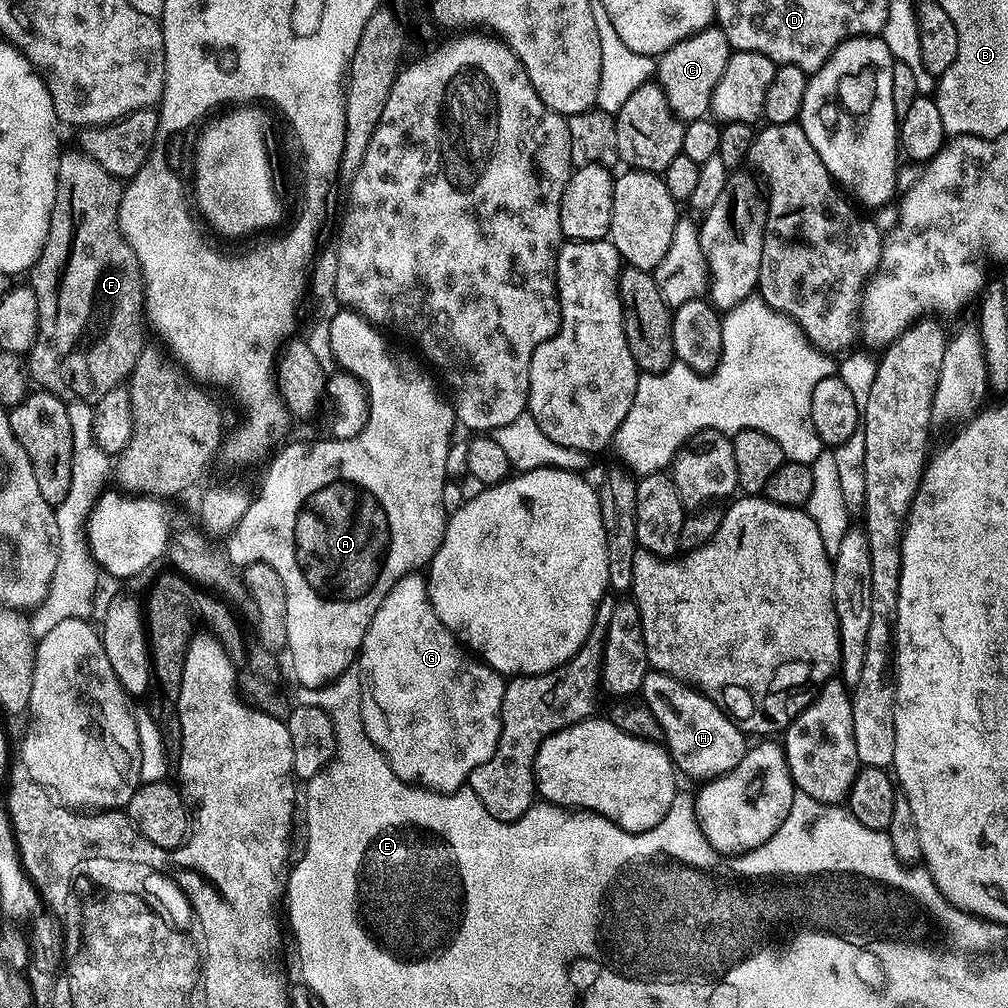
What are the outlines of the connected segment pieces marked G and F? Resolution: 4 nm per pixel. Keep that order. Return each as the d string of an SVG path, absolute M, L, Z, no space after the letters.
M423 575L403 576L390 594L386 594L364 635L358 671L367 699L369 696L380 711L361 711L364 732L379 752L383 752L396 777L407 784L445 794L455 792L467 785L469 774L482 766L502 743L500 707L504 701L505 677L465 650L440 621L428 601L428 581Z
M73 150L61 151L58 162L58 174L56 175L56 197L52 207L52 217L50 218L50 230L44 243L42 254L37 258L36 265L30 269L30 287L38 298L38 334L31 352L27 353L28 371L32 373L32 379L43 391L52 392L59 396L61 400L67 402L74 398L80 398L89 402L105 396L108 392L117 391L132 375L134 362L138 362L140 353L146 347L144 336L140 333L140 320L142 324L143 302L144 302L144 276L140 273L140 263L134 254L132 247L126 242L126 238L120 232L120 194L122 184L117 177L111 176L94 158L90 158L86 153Z

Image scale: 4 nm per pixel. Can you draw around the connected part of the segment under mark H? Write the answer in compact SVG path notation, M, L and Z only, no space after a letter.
M650 670L645 675L639 695L644 696L642 704L647 715L653 716L657 726L664 731L663 743L666 745L668 755L672 757L677 773L684 775L685 772L686 775L700 780L699 782L707 782L716 779L717 776L724 776L730 770L734 770L738 762L742 762L746 751L745 733L741 732L738 725L708 696L703 696L695 688L691 688L689 684L684 684L680 680L675 680L673 676L667 676L665 672L655 670Z

